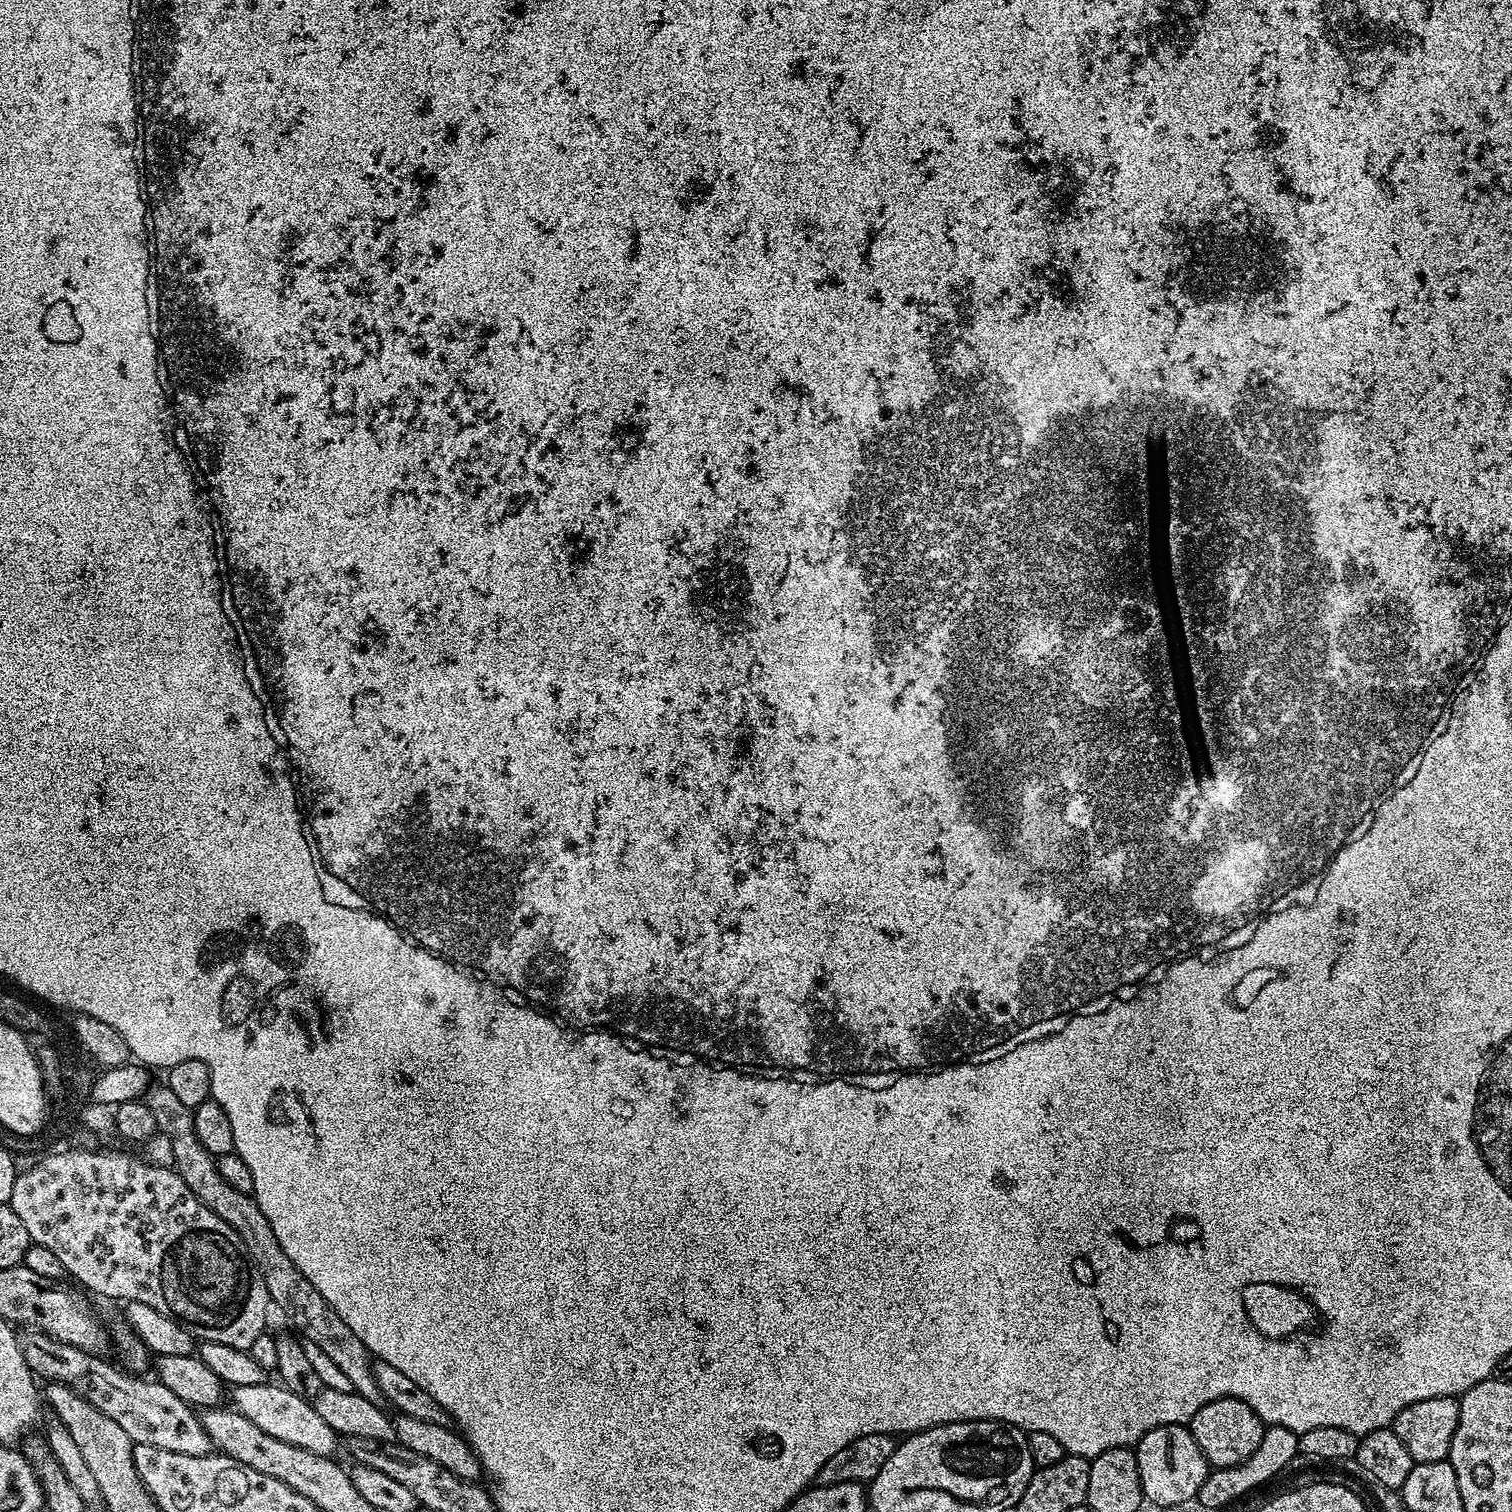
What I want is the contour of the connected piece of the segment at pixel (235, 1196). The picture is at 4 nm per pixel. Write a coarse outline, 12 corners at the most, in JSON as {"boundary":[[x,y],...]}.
{"boundary":[[149,1087],[172,1167],[242,1238],[271,1303],[380,1404],[368,1347],[286,1258],[256,1197],[222,1178],[193,1109]]}

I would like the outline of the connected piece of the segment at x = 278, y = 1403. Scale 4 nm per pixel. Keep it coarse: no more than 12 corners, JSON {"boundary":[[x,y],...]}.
{"boundary":[[279,1382],[233,1387],[230,1404],[290,1446],[332,1456],[338,1443]]}

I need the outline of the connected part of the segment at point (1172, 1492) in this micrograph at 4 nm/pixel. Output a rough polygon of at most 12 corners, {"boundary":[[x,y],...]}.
{"boundary":[[1191,1427],[1134,1445],[1144,1498],[1195,1500],[1210,1471]]}

